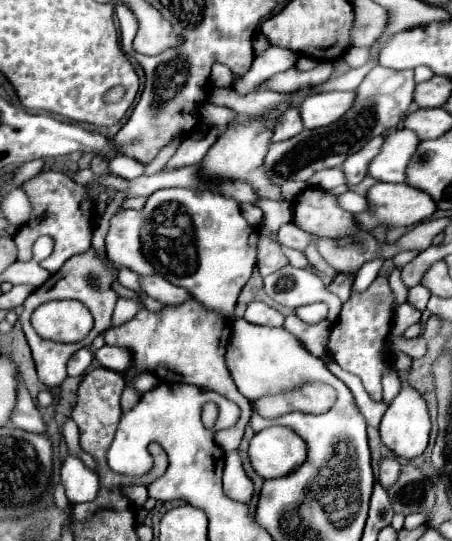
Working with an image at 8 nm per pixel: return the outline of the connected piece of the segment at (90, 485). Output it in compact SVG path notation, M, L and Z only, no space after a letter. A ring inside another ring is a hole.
M68 455L62 471L60 471L60 479L64 483L65 495L70 503L81 504L92 502L98 495L98 475L94 471L90 471L78 457Z

